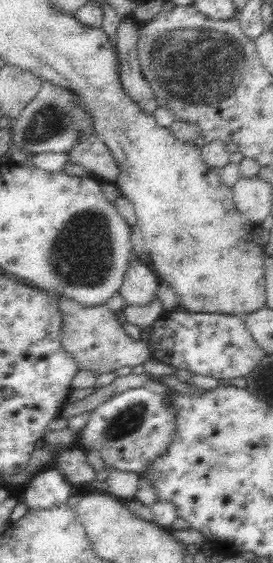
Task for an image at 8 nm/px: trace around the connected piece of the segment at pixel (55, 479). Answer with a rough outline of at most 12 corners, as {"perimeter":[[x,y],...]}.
{"perimeter":[[54,467],[30,479],[28,510],[63,506],[72,485]]}

